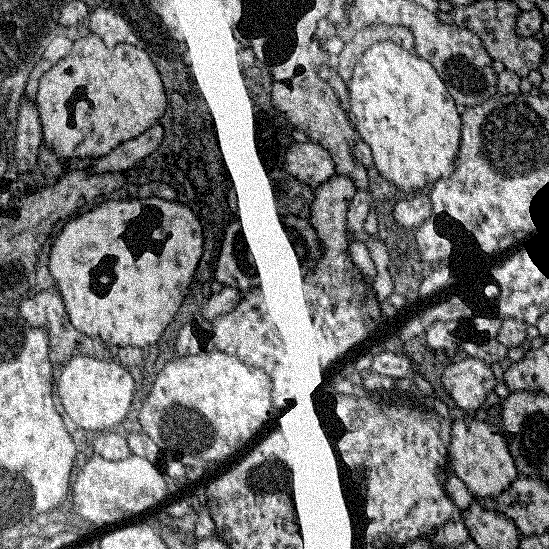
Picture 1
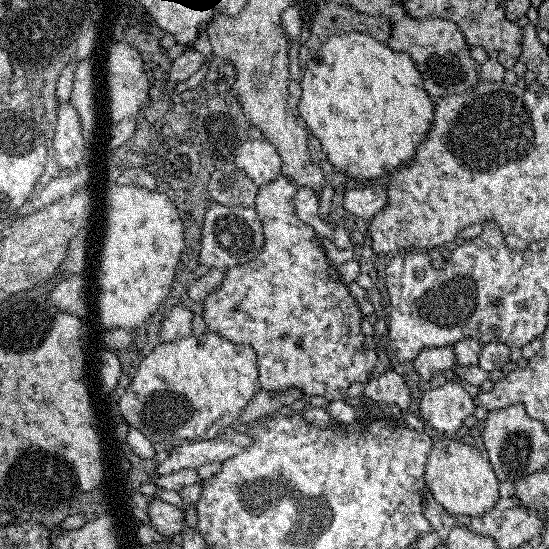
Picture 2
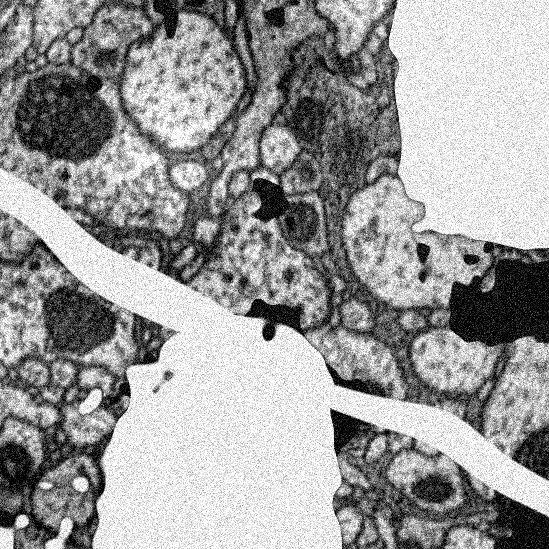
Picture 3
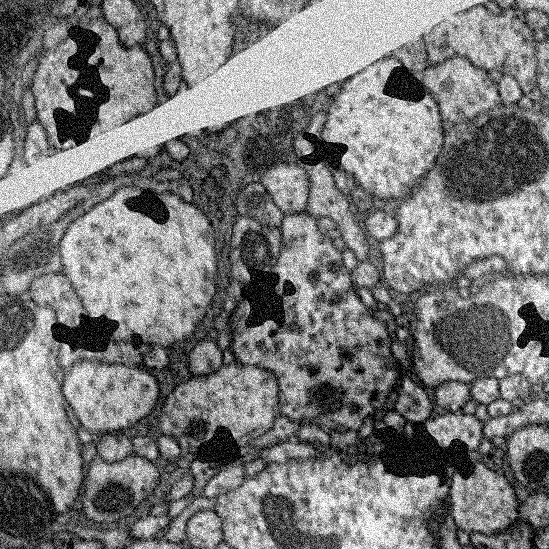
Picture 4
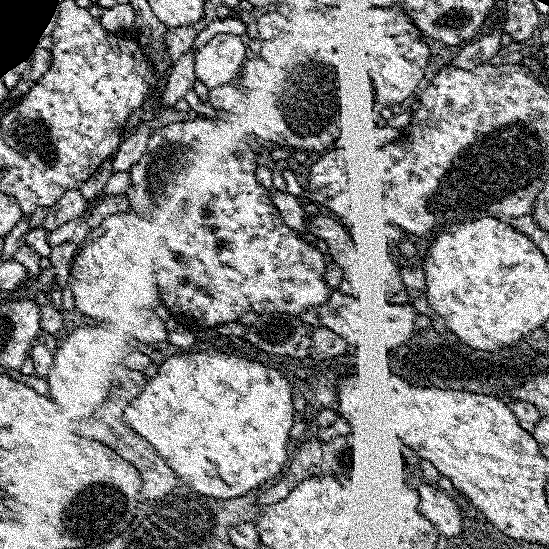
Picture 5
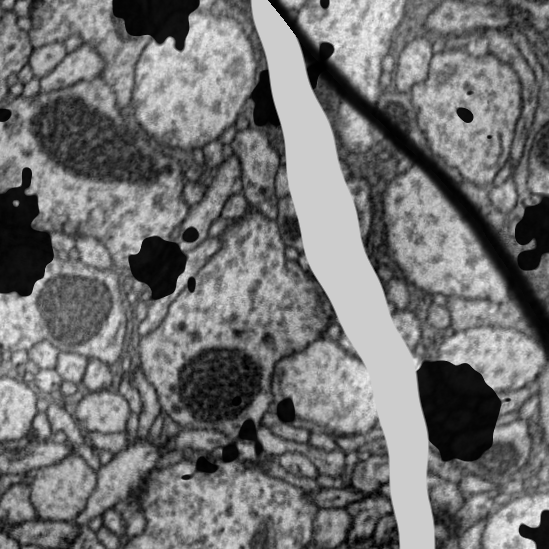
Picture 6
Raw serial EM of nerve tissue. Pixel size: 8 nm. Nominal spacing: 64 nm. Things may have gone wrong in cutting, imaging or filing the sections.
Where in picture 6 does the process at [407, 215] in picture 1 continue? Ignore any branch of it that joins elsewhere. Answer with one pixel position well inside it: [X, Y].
[193, 192]

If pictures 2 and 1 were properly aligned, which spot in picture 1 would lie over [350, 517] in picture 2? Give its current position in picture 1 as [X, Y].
[385, 499]

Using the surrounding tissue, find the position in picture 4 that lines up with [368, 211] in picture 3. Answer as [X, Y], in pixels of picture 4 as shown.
[188, 230]

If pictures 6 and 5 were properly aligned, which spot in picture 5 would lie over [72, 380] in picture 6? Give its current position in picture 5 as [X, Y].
[261, 47]

